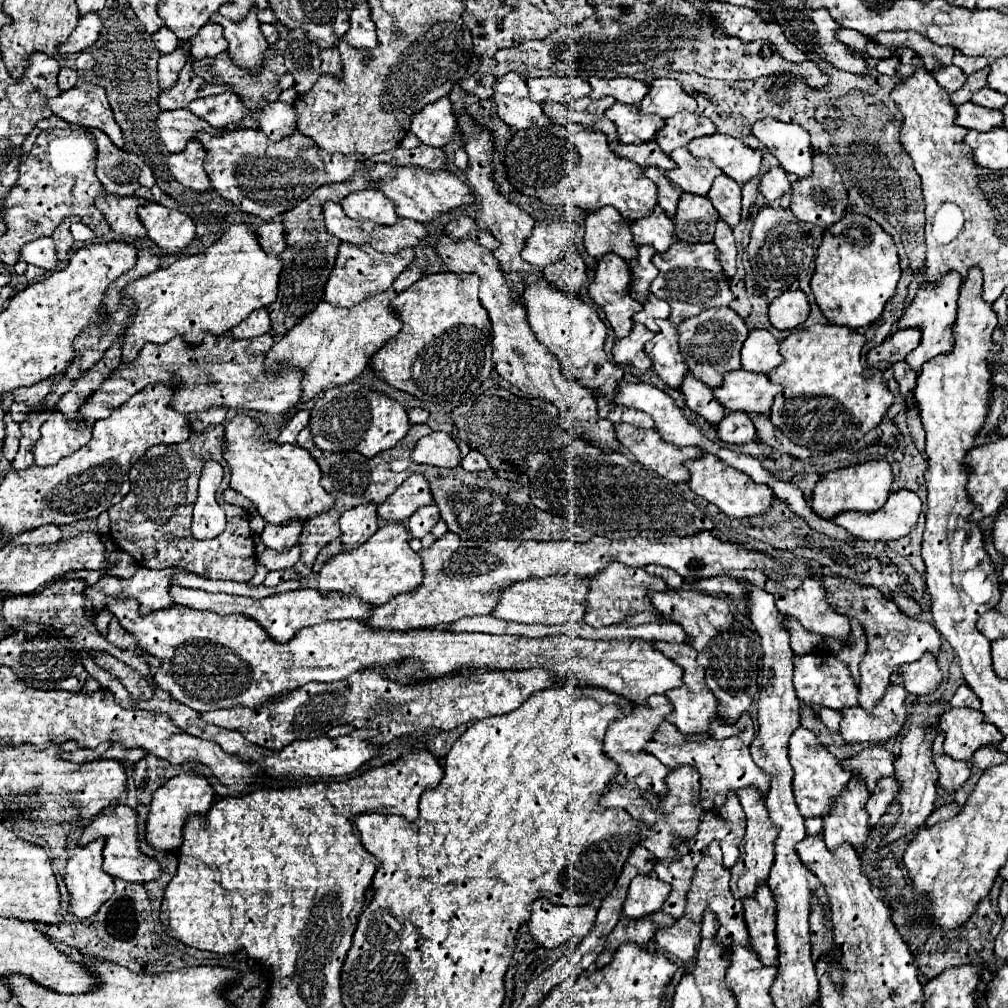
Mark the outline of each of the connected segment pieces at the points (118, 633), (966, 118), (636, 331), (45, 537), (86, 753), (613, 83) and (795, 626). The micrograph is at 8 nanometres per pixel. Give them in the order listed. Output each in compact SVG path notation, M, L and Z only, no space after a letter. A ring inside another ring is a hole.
M114 616L110 626L108 626L108 636L106 636L114 646L121 648L129 646L132 643L132 636L120 625L118 618ZM126 645L126 646L125 646Z
M964 102L956 108L956 124L986 132L996 126L1002 126L1002 114L1000 110L984 110L974 102Z
M634 324L630 336L616 340L614 348L612 348L612 356L618 364L622 366L632 366L636 370L650 370L652 368L652 360L646 356L644 352L644 344L652 338L654 334L650 330L646 330L642 324Z
M48 524L36 530L18 534L14 540L10 540L10 544L48 544L48 542L58 542L58 540L62 540L60 528L54 524Z
M64 742L60 748L62 748L62 752L66 754L66 756L62 756L62 758L66 758L66 760L70 760L70 762L76 762L76 764L82 764L82 762L90 762L90 760L100 758L110 746L112 746L112 742L102 742L98 748L88 750L88 748L80 748L80 746L72 744L72 742Z
M590 78L588 82L592 86L592 92L590 92L592 100L614 96L622 104L640 106L640 102L648 92L648 86L634 78Z
M794 618L788 620L788 628L790 628L790 638L792 638L792 648L796 654L812 654L812 650L816 650L822 644L820 636L802 628L802 624Z

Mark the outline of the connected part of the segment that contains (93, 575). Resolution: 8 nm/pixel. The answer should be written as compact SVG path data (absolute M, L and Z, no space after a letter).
M79 570L76 572L68 573L60 578L80 578L86 582L86 586L92 586L106 573L106 570Z

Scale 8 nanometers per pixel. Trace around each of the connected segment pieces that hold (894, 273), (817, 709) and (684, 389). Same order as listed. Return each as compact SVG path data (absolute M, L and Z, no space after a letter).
M848 212L840 222L824 230L810 288L822 316L830 324L852 330L874 324L882 316L886 302L894 296L898 280L900 266L896 244L872 218Z
M810 704L810 708L812 708L814 714L822 720L822 724L828 728L830 734L836 734L836 732L838 732L838 724L840 724L842 712L838 712L838 710L828 710L828 708L824 708L824 706L812 706L812 704Z
M688 374L680 386L680 392L686 398L686 406L704 416L712 426L716 422L720 422L720 418L724 418L724 408L720 406L720 402L716 402L712 390L708 386L704 386L704 382L696 380L692 374Z

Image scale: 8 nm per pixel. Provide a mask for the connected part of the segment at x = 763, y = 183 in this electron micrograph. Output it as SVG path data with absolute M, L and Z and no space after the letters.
M772 168L764 174L764 178L760 180L760 192L762 196L772 202L782 198L784 194L788 194L792 190L792 178L784 168Z

